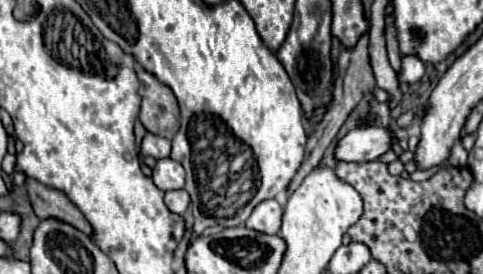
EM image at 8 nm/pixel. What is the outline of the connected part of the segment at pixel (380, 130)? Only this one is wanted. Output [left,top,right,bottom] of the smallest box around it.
[335,125,393,161]

